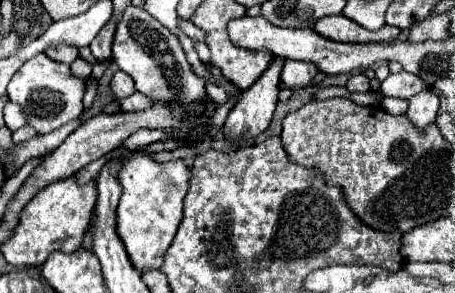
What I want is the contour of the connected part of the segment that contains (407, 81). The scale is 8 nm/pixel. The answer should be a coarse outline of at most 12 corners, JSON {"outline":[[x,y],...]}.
{"outline":[[408,71],[388,75],[378,93],[410,99],[430,85]]}

